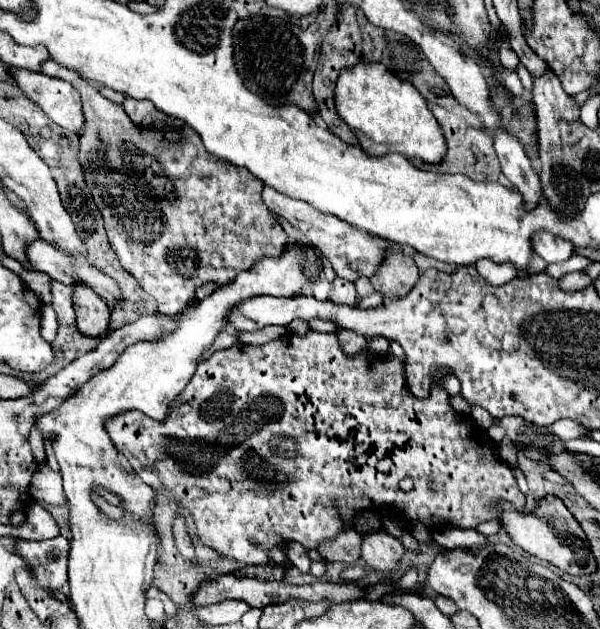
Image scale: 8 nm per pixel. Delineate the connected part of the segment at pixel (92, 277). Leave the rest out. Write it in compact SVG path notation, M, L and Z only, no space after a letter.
M38 239L28 245L26 249L28 261L36 271L48 273L52 279L64 283L64 285L88 285L94 289L96 295L100 295L108 307L112 309L118 301L122 301L122 293L118 283L104 275L98 267L90 265L84 257L66 255L60 249L52 247L50 243Z

